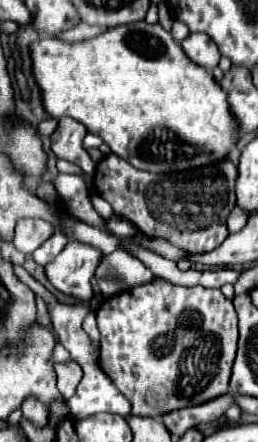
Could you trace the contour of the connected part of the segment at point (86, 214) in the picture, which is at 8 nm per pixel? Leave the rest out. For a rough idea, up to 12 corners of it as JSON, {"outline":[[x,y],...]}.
{"outline":[[58,175],[58,195],[68,213],[102,229],[104,219],[92,209],[82,175]]}

